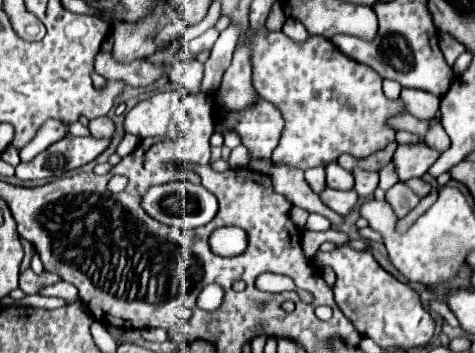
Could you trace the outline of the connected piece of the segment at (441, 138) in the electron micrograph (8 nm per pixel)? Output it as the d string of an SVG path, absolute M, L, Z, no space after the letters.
M438 118L430 124L430 128L426 136L424 136L424 142L426 142L430 148L438 150L438 152L444 152L444 150L450 146L450 138L448 138L448 134L444 132L444 128L442 128L442 124L440 124Z

